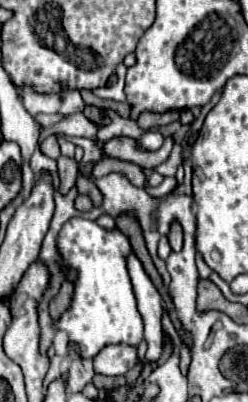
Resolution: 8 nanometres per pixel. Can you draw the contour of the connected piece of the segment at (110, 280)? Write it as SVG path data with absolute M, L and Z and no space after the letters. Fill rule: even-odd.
M72 217L64 223L56 247L60 257L76 271L76 281L70 307L54 327L68 335L70 343L76 347L76 355L82 359L94 359L100 349L112 343L138 347L144 339L144 323L126 267L128 257L134 253L130 239L118 227L108 231L96 221Z

